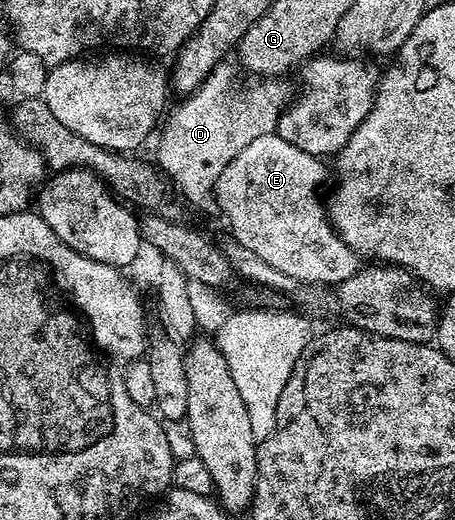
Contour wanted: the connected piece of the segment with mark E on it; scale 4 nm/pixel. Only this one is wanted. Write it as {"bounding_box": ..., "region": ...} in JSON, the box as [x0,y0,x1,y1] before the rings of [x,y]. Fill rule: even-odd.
{"bounding_box":[214,131,360,287],"region":[[[273,131],[253,139],[228,163],[215,183],[214,193],[221,216],[226,216],[234,232],[231,233],[233,240],[256,251],[269,266],[276,267],[285,275],[292,275],[292,279],[307,281],[309,285],[336,287],[344,279],[358,273],[360,255],[338,234],[329,219],[324,197],[318,194],[318,188],[326,181],[326,164],[323,158],[308,155],[308,151],[300,151],[300,147],[292,147],[292,143],[280,139]]]}

